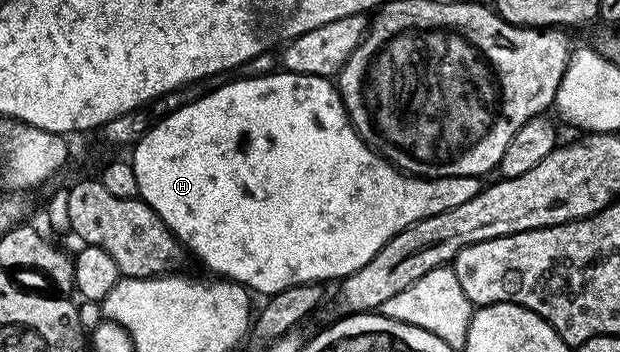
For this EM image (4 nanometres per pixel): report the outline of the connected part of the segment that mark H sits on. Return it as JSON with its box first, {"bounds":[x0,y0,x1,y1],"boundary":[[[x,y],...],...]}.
{"bounds":[132,72,483,296],"boundary":[[[285,72],[241,77],[235,82],[226,82],[215,90],[207,89],[202,97],[179,105],[179,110],[172,111],[167,118],[159,117],[150,131],[132,147],[138,197],[150,205],[156,216],[160,216],[160,220],[178,237],[187,251],[190,253],[191,250],[214,273],[211,275],[238,282],[255,295],[262,294],[261,296],[269,296],[305,282],[326,284],[329,283],[329,278],[341,280],[364,268],[364,264],[368,264],[368,260],[372,260],[372,256],[376,256],[376,252],[380,252],[380,248],[384,248],[384,244],[404,228],[416,224],[421,218],[448,212],[448,208],[460,208],[460,204],[468,204],[472,196],[482,191],[483,183],[472,176],[419,178],[399,170],[394,163],[387,162],[354,131],[342,97],[338,95],[337,85],[329,78]]]}

